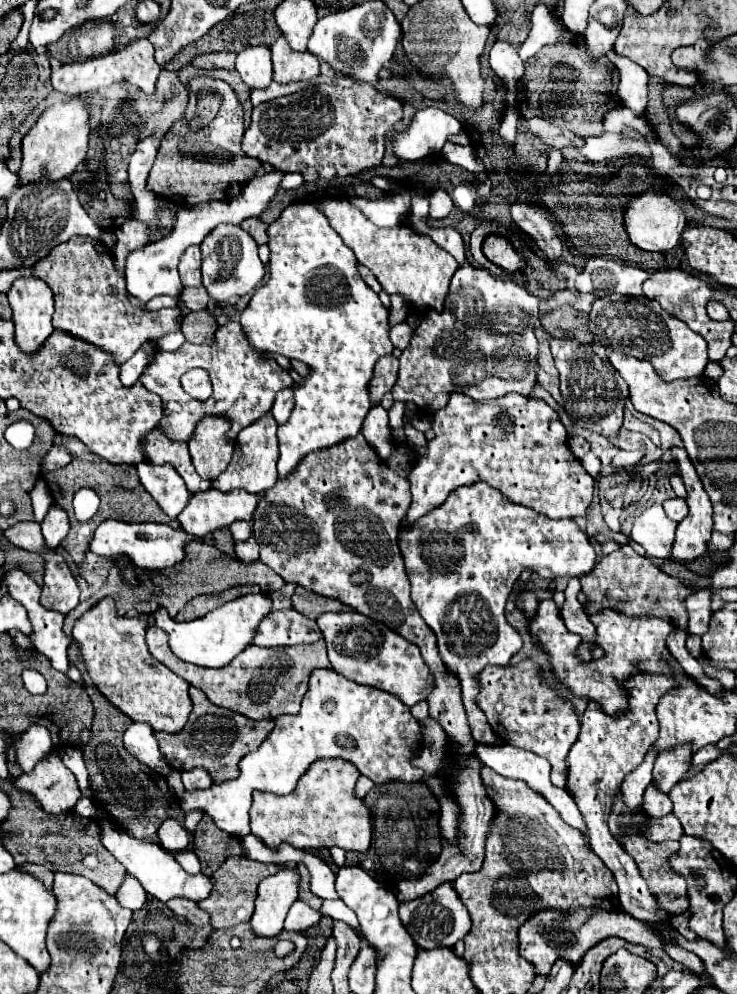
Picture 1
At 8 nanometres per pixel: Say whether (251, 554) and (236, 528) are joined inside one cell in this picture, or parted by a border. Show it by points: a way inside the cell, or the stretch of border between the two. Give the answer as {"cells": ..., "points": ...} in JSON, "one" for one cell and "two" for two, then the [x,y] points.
{"cells":"two","points":[[234,542],[246,541],[252,534]]}

